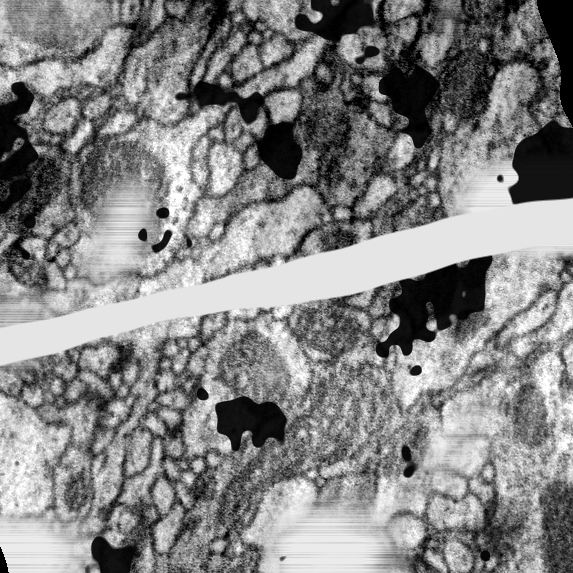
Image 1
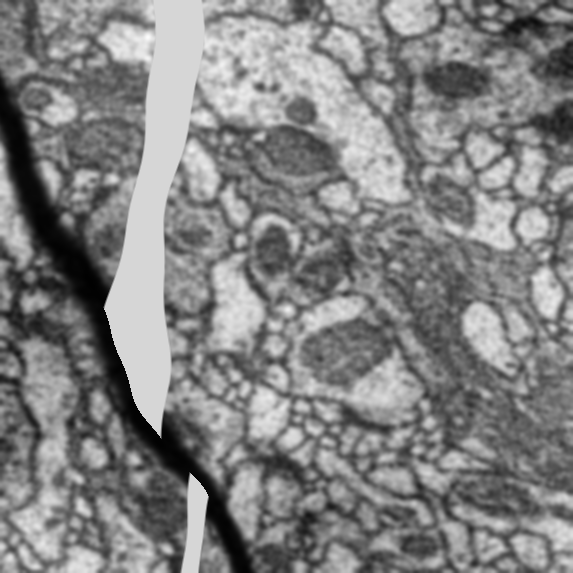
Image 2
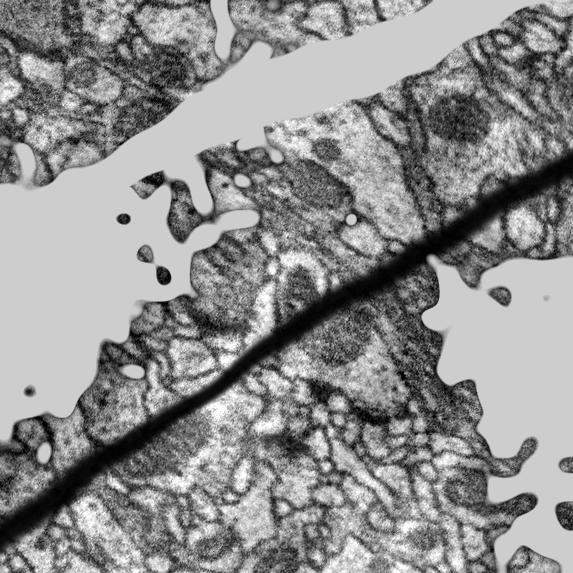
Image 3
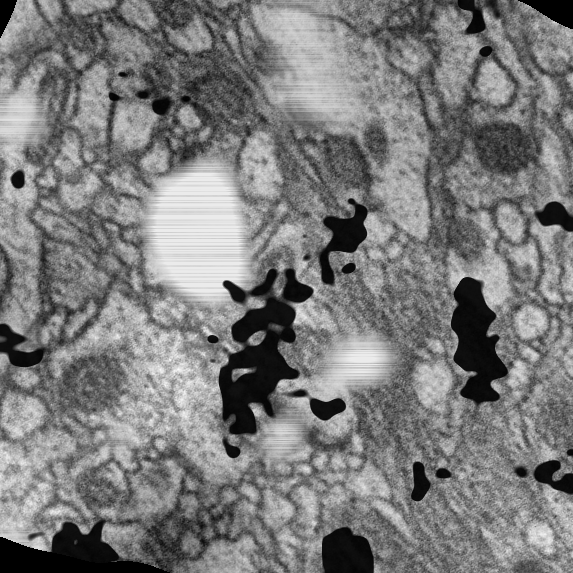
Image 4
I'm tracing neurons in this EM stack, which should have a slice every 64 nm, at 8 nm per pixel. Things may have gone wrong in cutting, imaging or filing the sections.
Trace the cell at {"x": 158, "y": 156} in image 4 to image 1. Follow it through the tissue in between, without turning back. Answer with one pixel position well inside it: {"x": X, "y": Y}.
{"x": 283, "y": 106}

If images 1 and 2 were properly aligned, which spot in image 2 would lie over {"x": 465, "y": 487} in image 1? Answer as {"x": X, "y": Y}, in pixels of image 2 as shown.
{"x": 506, "y": 159}

